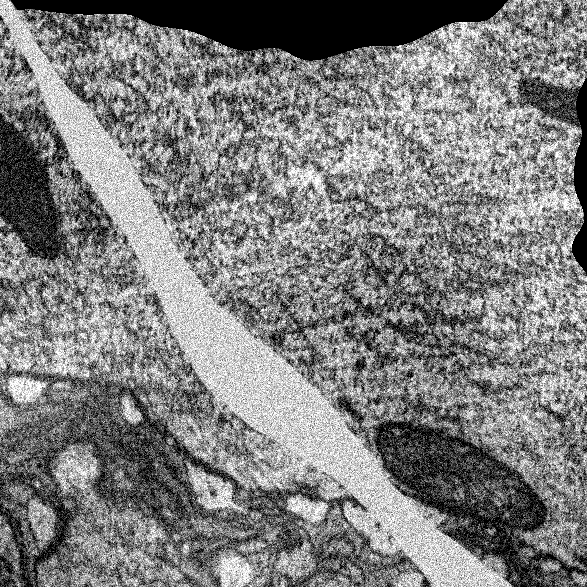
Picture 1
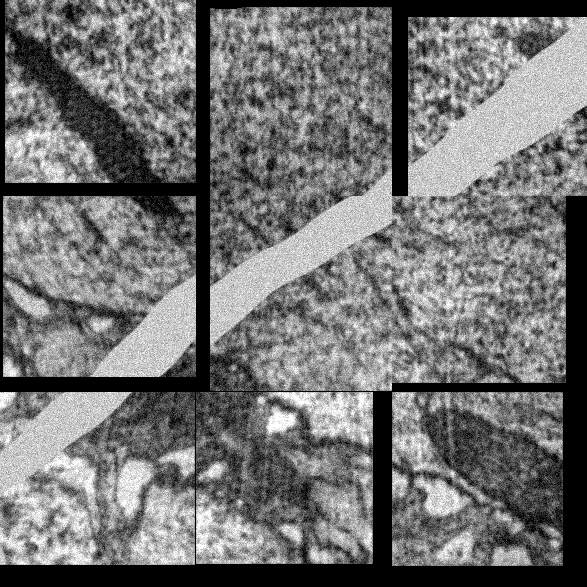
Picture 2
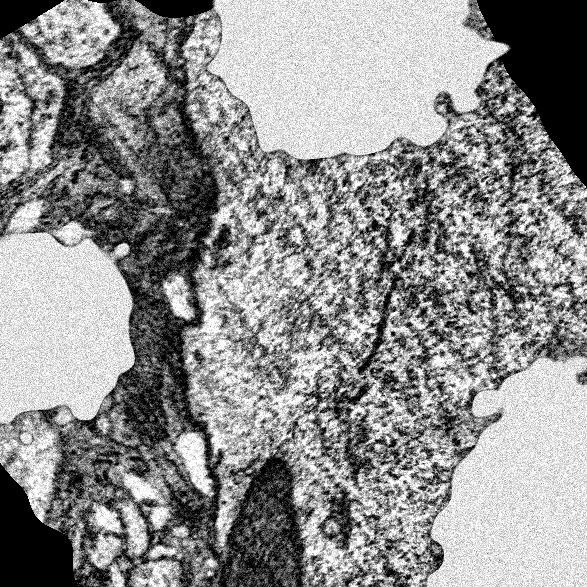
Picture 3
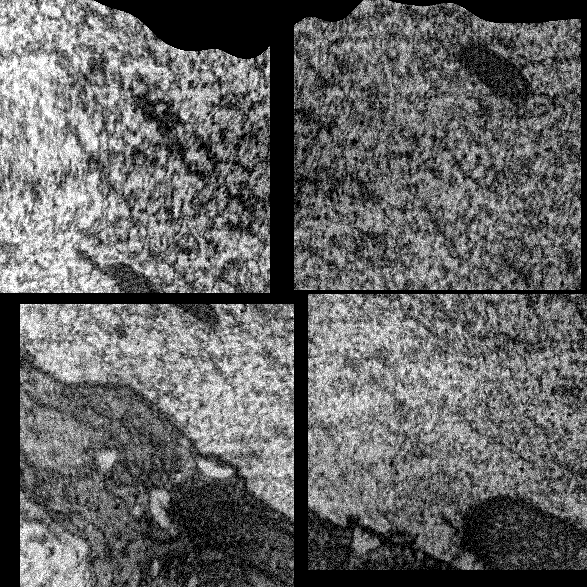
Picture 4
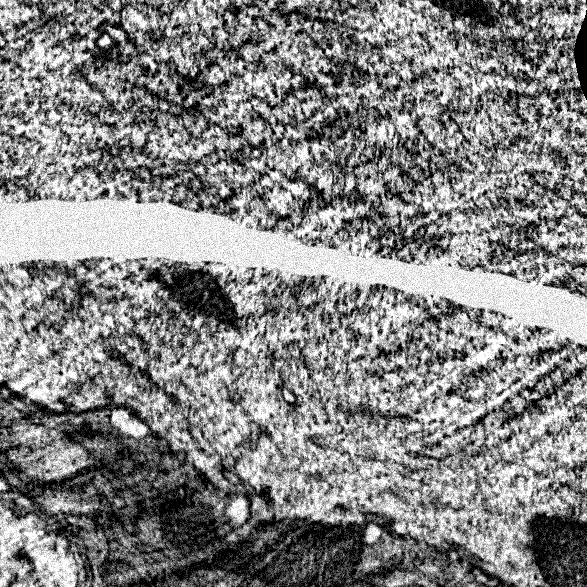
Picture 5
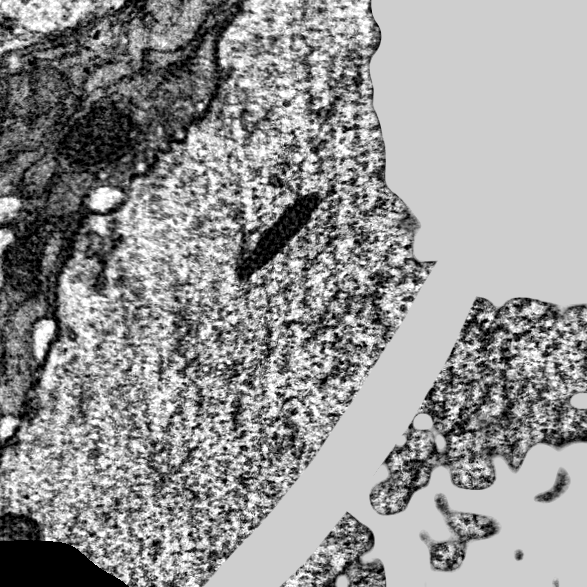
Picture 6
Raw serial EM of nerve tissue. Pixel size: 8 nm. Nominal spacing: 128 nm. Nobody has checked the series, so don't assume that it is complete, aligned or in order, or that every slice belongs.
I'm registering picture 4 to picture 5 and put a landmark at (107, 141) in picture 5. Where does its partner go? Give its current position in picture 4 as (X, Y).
(88, 212)

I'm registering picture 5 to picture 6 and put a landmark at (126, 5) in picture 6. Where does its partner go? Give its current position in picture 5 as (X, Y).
(30, 496)

